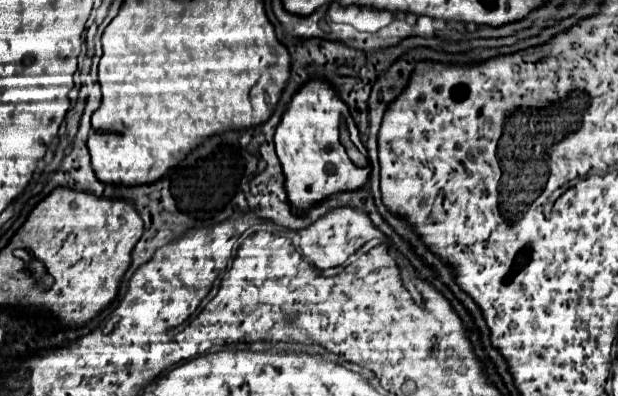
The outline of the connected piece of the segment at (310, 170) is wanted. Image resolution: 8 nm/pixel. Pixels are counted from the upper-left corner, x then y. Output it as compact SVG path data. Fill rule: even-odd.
M313 80L307 82L291 100L287 112L283 114L277 132L275 132L275 148L277 156L283 166L285 176L285 190L291 202L293 214L305 214L305 210L311 210L311 206L323 202L325 198L337 194L337 192L355 192L365 186L371 170L369 168L357 168L343 144L339 142L339 130L341 124L349 130L351 142L367 154L365 146L359 140L359 130L349 114L349 108L339 100L335 90L327 86L327 82Z

